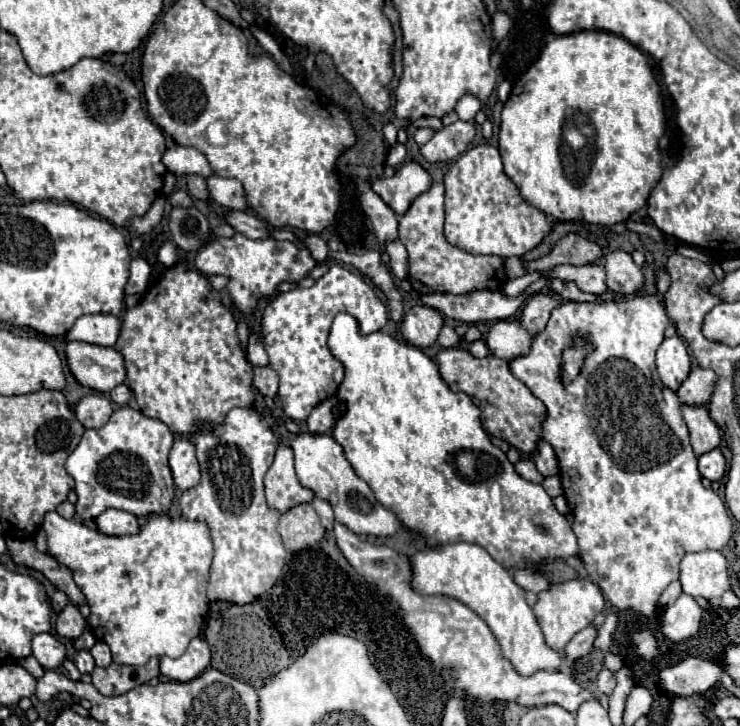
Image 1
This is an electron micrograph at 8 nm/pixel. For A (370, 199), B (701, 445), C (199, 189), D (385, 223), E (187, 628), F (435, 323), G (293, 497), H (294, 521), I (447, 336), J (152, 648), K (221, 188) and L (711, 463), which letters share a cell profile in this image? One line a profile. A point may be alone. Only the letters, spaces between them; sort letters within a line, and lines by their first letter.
A D
B
C
E J
F
G
H
I
K
L

